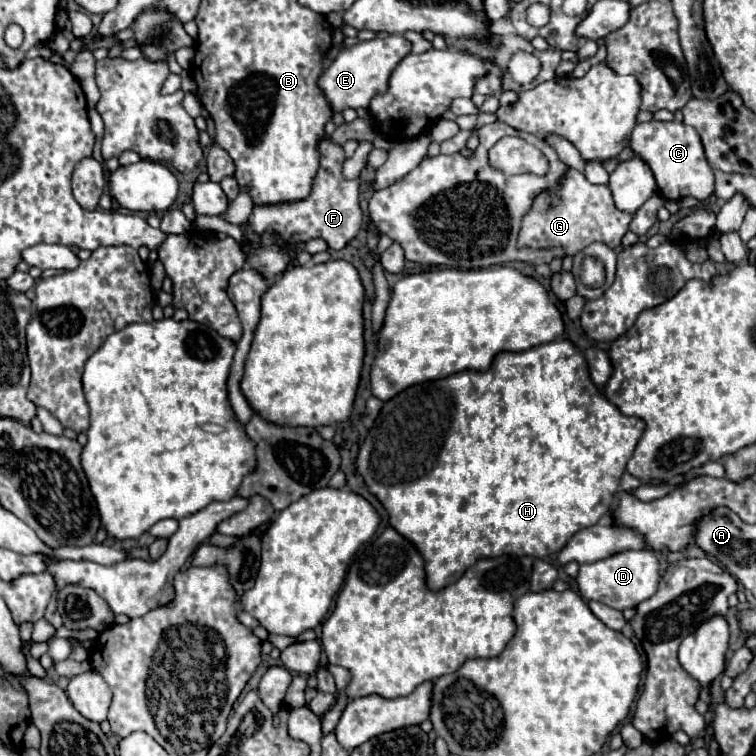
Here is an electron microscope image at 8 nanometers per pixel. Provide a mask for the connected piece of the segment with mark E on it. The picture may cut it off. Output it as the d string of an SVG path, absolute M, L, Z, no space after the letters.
M387 35L385 39L375 37L371 41L355 43L353 47L343 47L335 61L319 75L317 85L329 101L333 113L341 113L347 107L367 107L373 95L387 89L387 79L397 63L399 61L395 61L395 35Z

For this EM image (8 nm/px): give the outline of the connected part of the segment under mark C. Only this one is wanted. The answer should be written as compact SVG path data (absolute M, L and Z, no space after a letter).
M649 121L637 123L629 137L631 151L643 159L657 181L657 187L665 199L679 201L683 197L695 197L699 201L713 195L713 171L705 159L701 139L695 129L677 121Z

